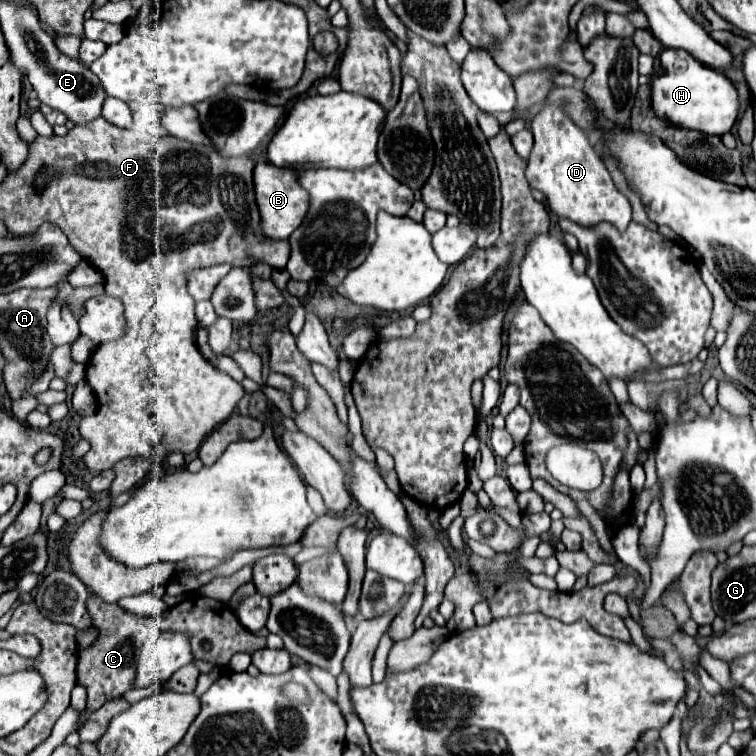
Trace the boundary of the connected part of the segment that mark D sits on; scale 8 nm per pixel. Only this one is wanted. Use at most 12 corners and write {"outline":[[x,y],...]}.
{"outline":[[544,104],[526,180],[550,212],[624,232],[630,202],[586,132]]}

